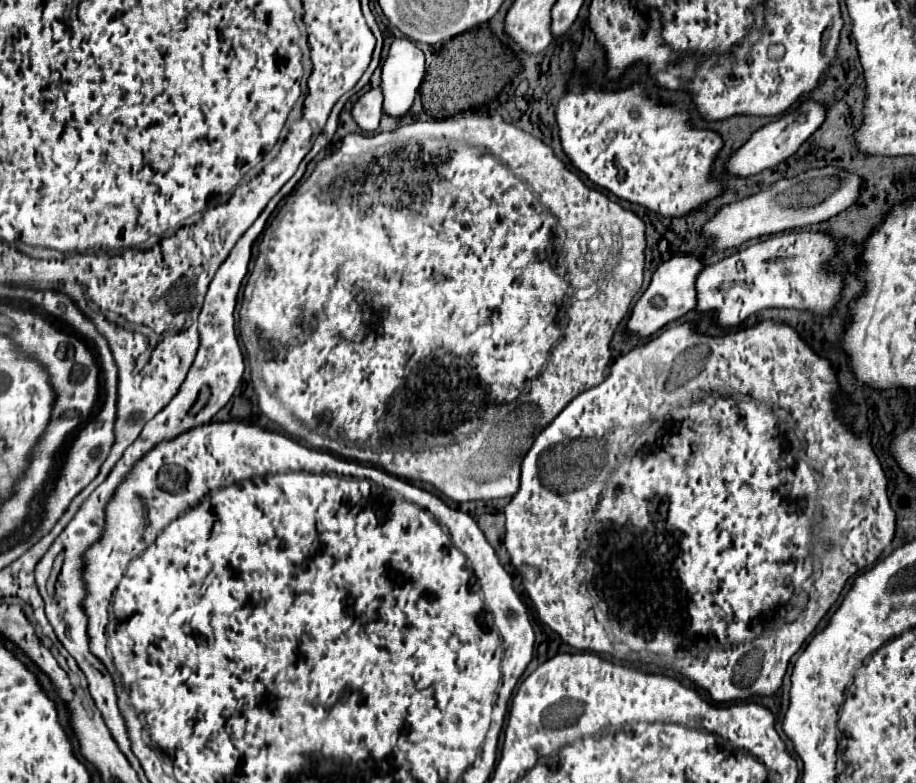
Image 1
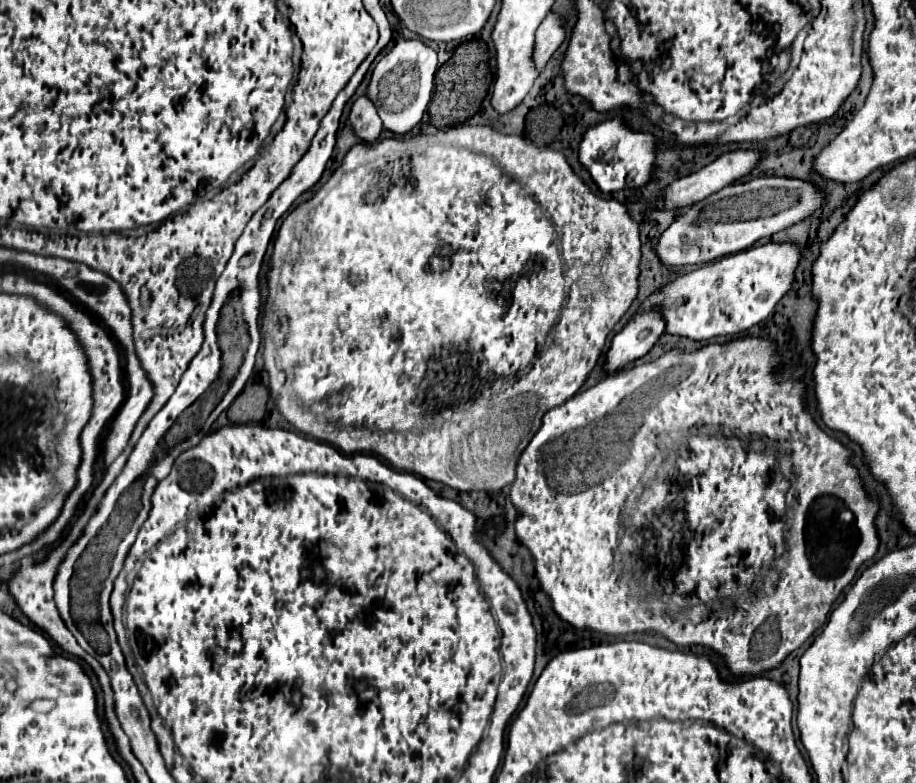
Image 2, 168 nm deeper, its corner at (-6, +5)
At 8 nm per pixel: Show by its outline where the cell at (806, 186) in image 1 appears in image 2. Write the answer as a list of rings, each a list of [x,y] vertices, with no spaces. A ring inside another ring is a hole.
[[[752,178],[742,184],[730,184],[708,198],[686,208],[658,238],[656,256],[666,266],[706,264],[728,254],[750,248],[760,238],[768,238],[802,218],[810,216],[822,204],[822,194],[810,184],[794,178]]]

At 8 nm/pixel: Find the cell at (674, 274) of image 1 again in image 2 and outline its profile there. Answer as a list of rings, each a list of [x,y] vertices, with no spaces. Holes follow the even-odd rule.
[[[640,314],[628,322],[628,326],[614,336],[610,350],[606,352],[604,372],[616,374],[626,364],[642,358],[654,342],[664,332],[664,322],[660,322],[660,314]]]

